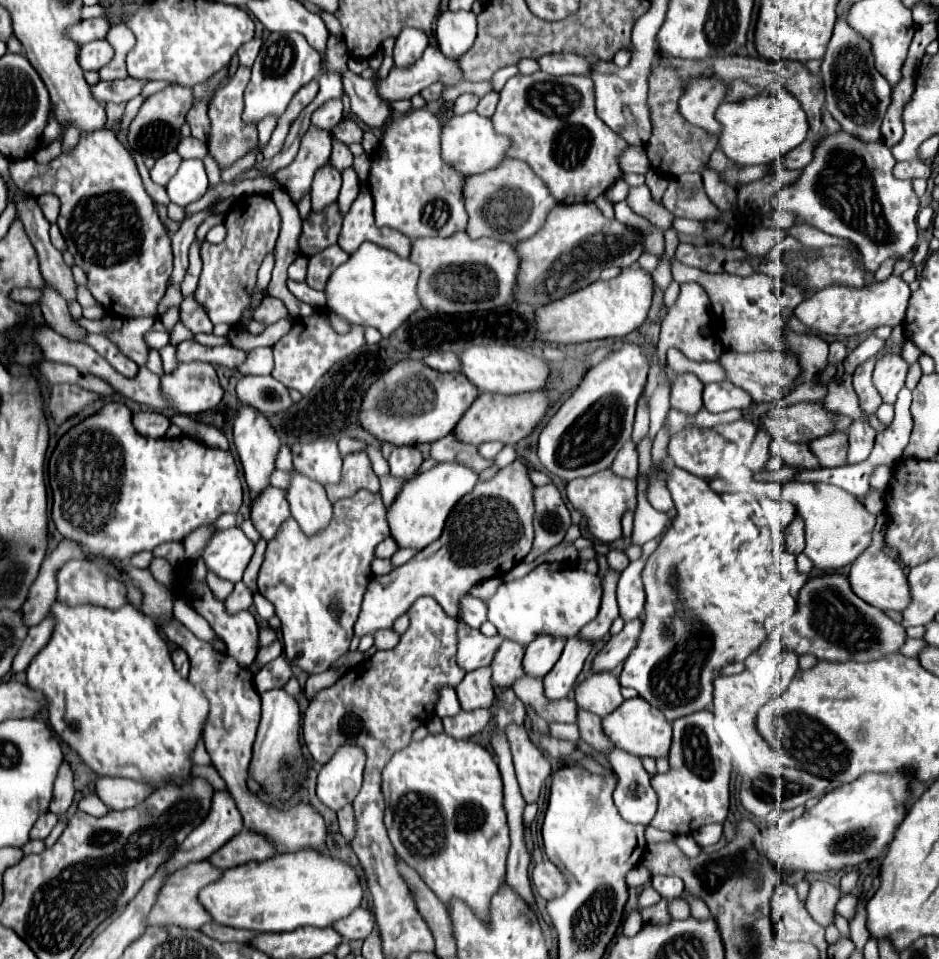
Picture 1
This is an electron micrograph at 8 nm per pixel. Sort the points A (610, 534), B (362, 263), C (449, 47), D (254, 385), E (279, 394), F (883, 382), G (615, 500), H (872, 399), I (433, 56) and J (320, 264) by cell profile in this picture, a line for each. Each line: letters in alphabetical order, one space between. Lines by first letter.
A G
B
C
D E
F
H
I
J

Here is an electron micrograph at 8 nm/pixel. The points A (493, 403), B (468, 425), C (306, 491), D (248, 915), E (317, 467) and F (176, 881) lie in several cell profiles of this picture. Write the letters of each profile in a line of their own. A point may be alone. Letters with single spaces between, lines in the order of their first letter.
A B
C
D
E
F

